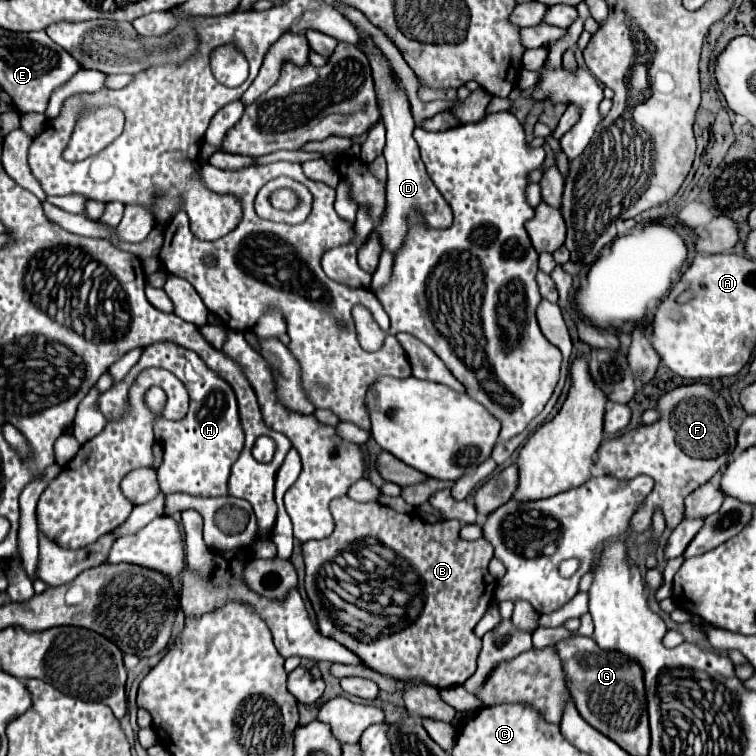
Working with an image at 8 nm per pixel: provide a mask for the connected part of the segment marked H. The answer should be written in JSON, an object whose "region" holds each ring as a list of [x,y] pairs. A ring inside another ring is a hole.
{"region":[[[172,342],[150,344],[148,348],[144,348],[140,360],[132,366],[126,378],[100,396],[98,404],[102,414],[106,418],[122,416],[128,404],[128,388],[132,386],[136,376],[150,366],[170,370],[174,376],[182,380],[182,384],[188,388],[190,394],[190,410],[186,418],[170,422],[158,416],[154,422],[156,442],[164,450],[164,460],[162,466],[158,468],[158,482],[162,492],[164,494],[188,492],[192,496],[200,496],[200,494],[226,496],[230,468],[244,448],[244,432],[238,420],[238,402],[236,402],[236,394],[232,392],[232,386],[222,376],[216,376],[216,372],[212,372],[204,364],[204,360],[200,360],[192,350]]]}

